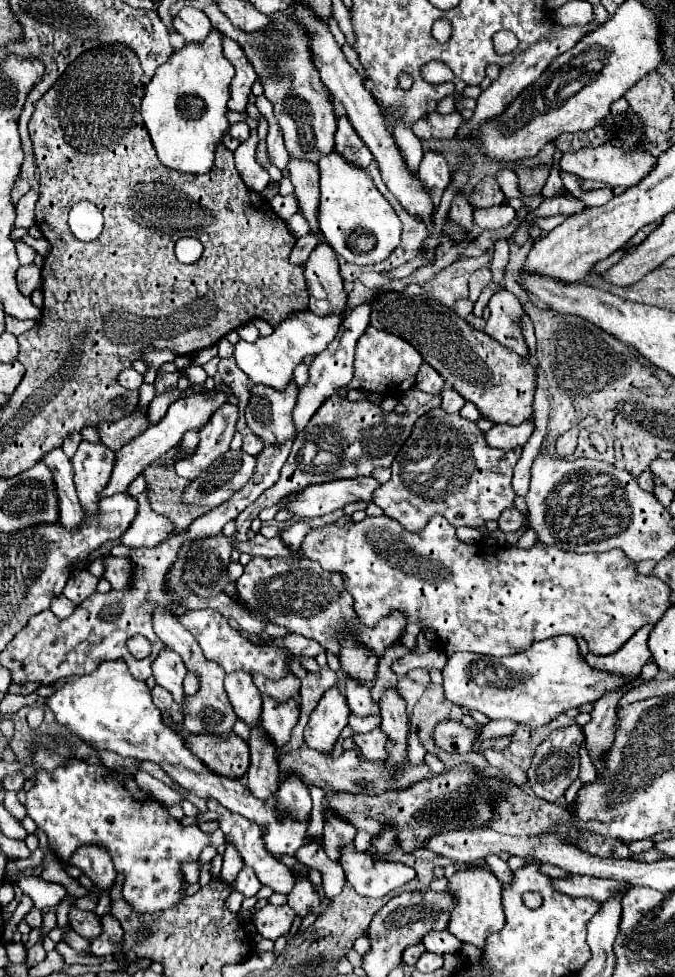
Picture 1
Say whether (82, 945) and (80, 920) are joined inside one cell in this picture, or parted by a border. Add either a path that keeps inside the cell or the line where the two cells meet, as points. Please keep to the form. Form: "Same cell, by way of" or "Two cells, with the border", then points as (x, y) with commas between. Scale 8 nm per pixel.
Two cells, with the border (69, 928), (78, 933), (80, 937), (87, 939), (89, 942)

